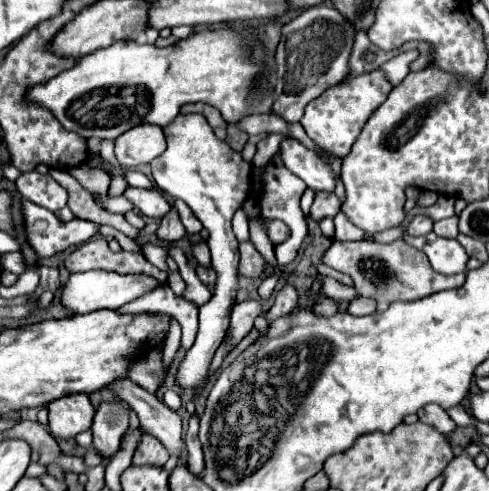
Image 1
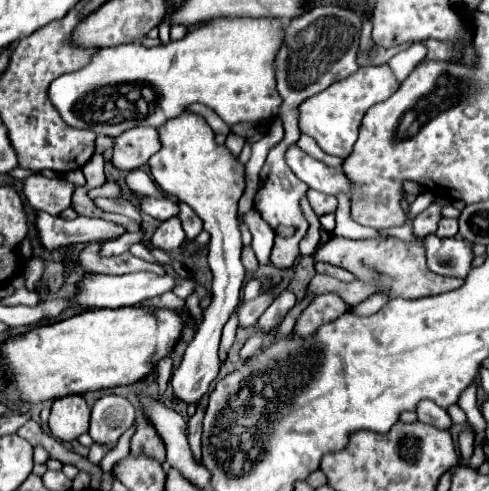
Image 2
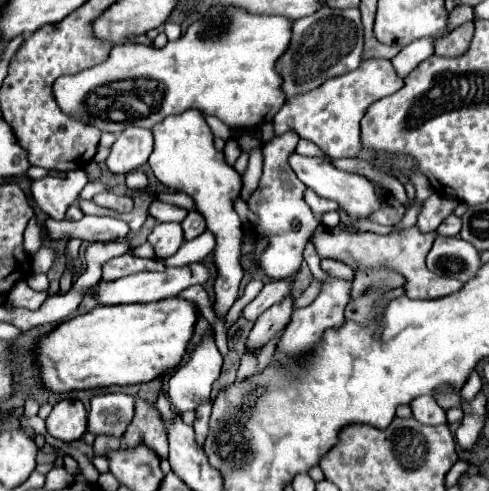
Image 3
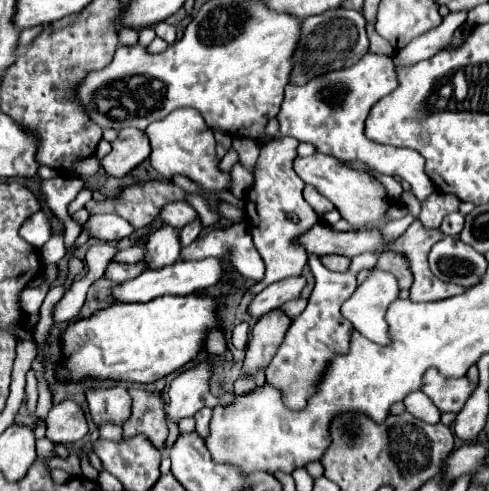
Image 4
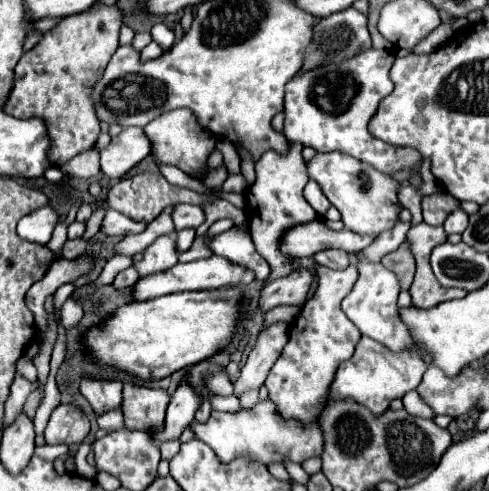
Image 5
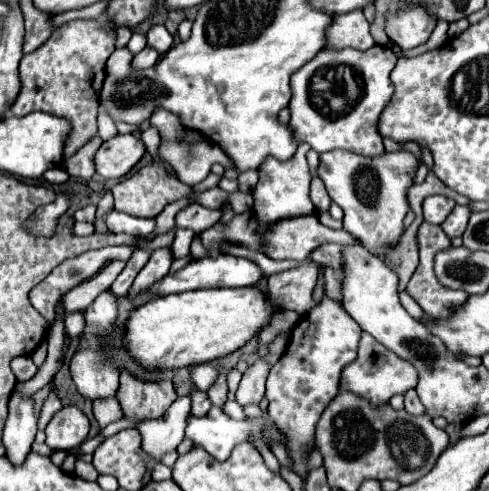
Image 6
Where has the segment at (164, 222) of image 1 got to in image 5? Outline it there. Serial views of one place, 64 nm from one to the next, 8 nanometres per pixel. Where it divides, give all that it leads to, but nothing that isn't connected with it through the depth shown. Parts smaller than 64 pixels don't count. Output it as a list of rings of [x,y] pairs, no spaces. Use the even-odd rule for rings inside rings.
[[[172,234],[158,236],[142,254],[142,260],[134,262],[136,270],[140,276],[162,272],[178,264],[178,250],[176,250],[176,240]]]

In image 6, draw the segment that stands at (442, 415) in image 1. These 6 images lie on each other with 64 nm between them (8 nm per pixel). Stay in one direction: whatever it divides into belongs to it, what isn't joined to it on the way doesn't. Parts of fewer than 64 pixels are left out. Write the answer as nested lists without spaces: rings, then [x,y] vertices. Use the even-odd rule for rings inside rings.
[[[408,390],[408,392],[406,392],[406,396],[404,396],[404,410],[406,410],[408,414],[412,414],[412,416],[422,416],[422,414],[426,414],[426,412],[424,412],[424,406],[420,404],[420,398],[418,398],[416,390]]]

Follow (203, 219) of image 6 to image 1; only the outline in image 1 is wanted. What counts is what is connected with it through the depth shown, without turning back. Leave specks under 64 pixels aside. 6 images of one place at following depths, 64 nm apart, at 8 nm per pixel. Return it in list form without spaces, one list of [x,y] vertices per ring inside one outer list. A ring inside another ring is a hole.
[[[128,186],[124,190],[124,196],[144,216],[150,216],[150,218],[162,218],[170,210],[170,204],[164,200],[164,196],[162,196],[162,192],[158,188],[134,188],[134,186]]]

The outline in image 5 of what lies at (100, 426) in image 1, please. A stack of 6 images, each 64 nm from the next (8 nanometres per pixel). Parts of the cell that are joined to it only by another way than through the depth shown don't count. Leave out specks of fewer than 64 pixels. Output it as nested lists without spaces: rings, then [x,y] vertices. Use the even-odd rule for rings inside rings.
[[[82,380],[80,384],[82,396],[90,402],[92,410],[100,416],[110,410],[122,410],[122,382],[98,382],[98,380]]]

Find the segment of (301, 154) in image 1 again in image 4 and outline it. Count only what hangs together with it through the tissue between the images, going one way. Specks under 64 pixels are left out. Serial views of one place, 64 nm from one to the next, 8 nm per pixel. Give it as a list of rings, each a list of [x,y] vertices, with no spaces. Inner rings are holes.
[[[316,152],[314,156],[308,156],[308,158],[296,158],[294,170],[306,184],[314,186],[322,196],[326,196],[330,202],[334,202],[336,210],[352,226],[364,226],[368,222],[372,222],[374,226],[382,226],[384,212],[388,210],[390,200],[388,200],[384,188],[370,174],[350,170],[340,160],[336,160],[332,156],[324,156],[320,152]]]

